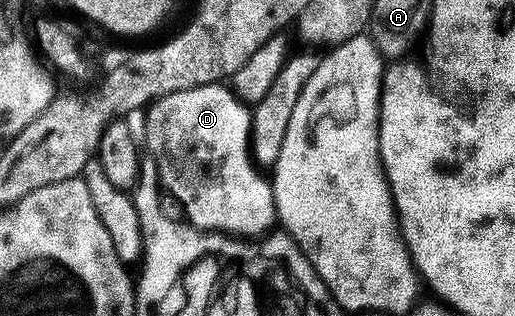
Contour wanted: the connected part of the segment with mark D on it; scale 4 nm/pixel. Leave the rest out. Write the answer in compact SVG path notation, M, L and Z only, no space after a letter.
M212 84L210 86L198 86L197 88L189 88L188 90L165 94L160 98L156 98L154 102L146 107L146 114L147 119L143 122L143 134L147 137L147 146L145 142L146 153L155 162L158 181L165 187L166 193L168 190L171 193L170 197L179 203L182 213L184 215L187 213L185 218L190 225L195 226L198 230L224 232L232 236L261 236L276 225L275 191L272 183L268 179L266 182L259 175L262 173L257 169L249 149L251 144L251 110L244 103L240 102L226 85Z

